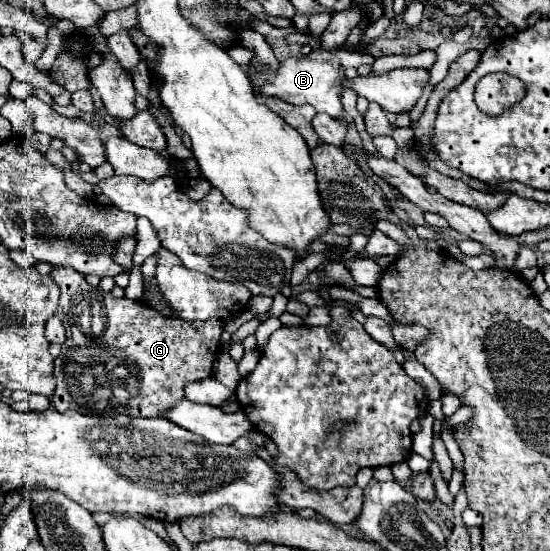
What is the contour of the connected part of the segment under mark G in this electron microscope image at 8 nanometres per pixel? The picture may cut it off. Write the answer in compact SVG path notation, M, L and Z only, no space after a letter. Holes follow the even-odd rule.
M53 267L51 277L61 289L61 299L55 315L67 329L67 341L63 343L63 349L55 359L57 387L51 403L57 411L75 409L79 413L95 417L157 417L157 409L165 409L165 405L173 405L173 401L185 397L187 383L213 375L223 333L223 325L219 319L181 321L175 317L165 317L153 307L147 307L139 301L131 301L127 297L115 299L111 293L105 293L99 287L89 287L85 277L69 267ZM91 327L107 329L103 335L95 335L91 333Z

